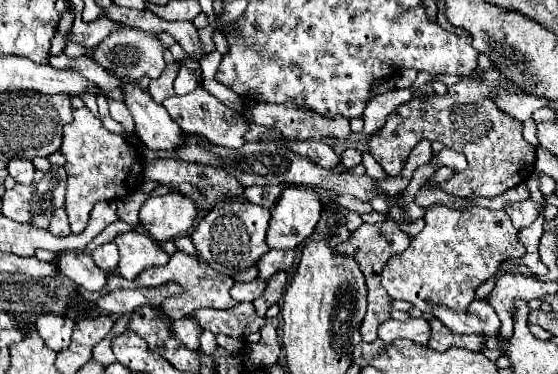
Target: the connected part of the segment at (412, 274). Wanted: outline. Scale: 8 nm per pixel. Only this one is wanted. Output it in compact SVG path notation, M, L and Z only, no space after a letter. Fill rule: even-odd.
M433 205L425 213L425 229L411 239L411 245L401 255L391 257L381 271L381 285L391 299L403 299L423 313L437 305L465 311L475 299L477 287L495 275L501 261L523 255L525 247L519 243L517 229L505 211L485 207L455 211Z

